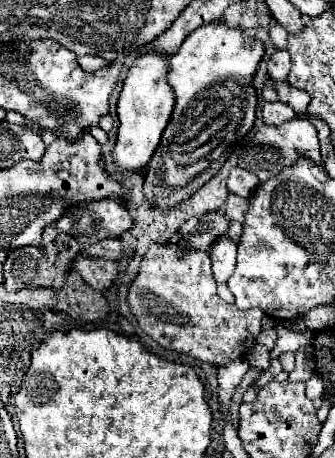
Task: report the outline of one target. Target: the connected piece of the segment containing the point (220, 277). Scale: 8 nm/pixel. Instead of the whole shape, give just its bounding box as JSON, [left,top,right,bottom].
[209,237,237,285]

